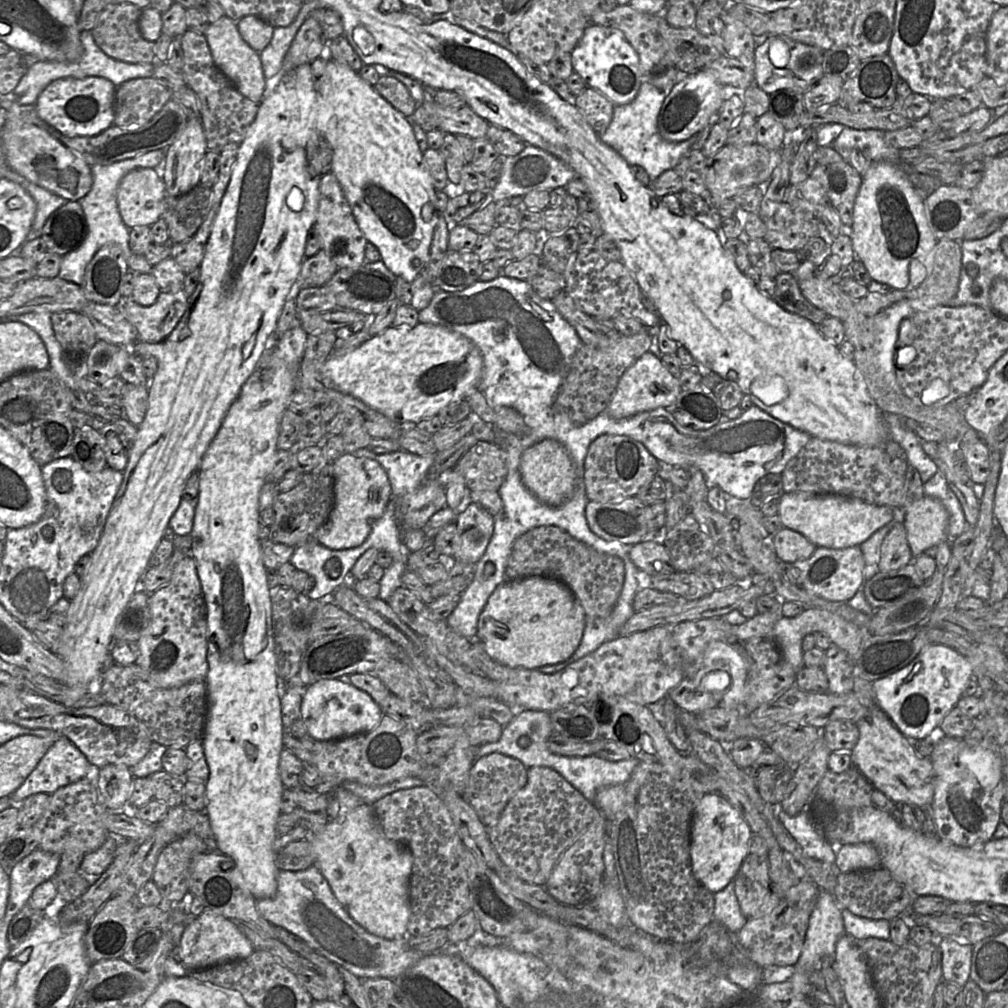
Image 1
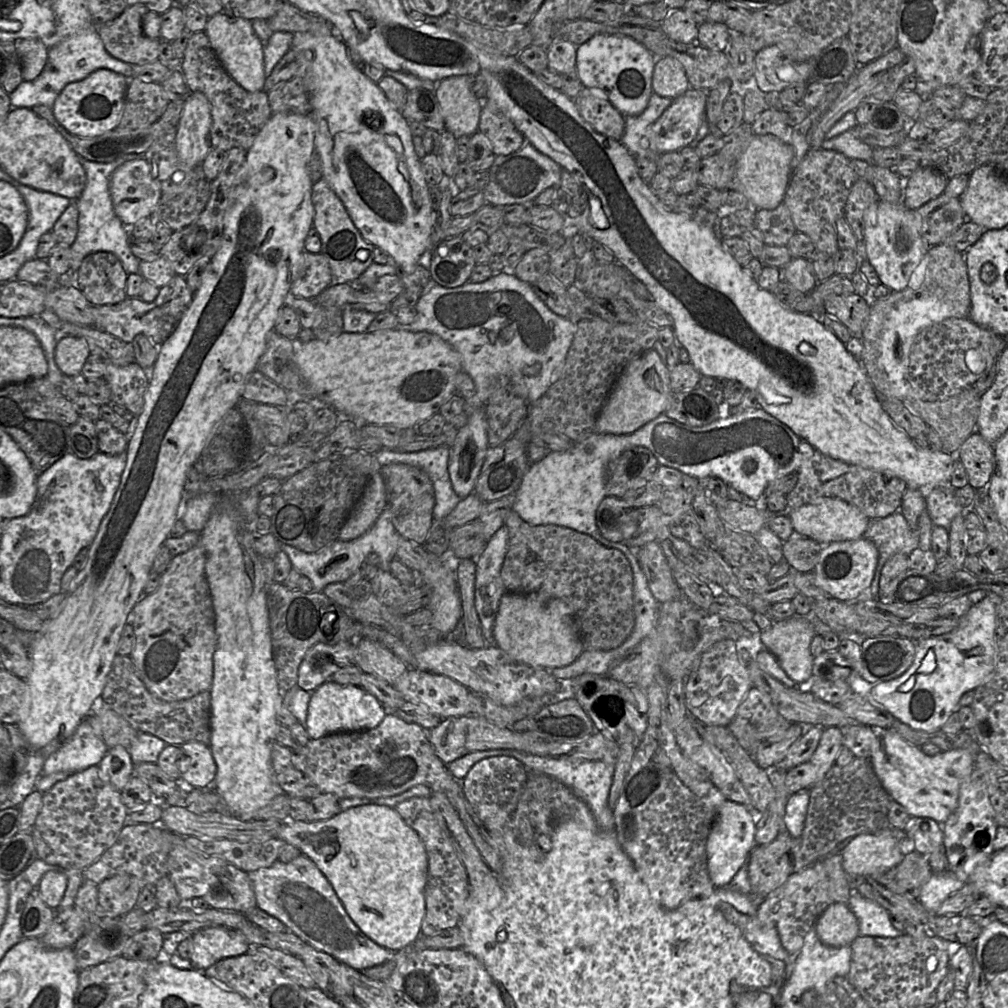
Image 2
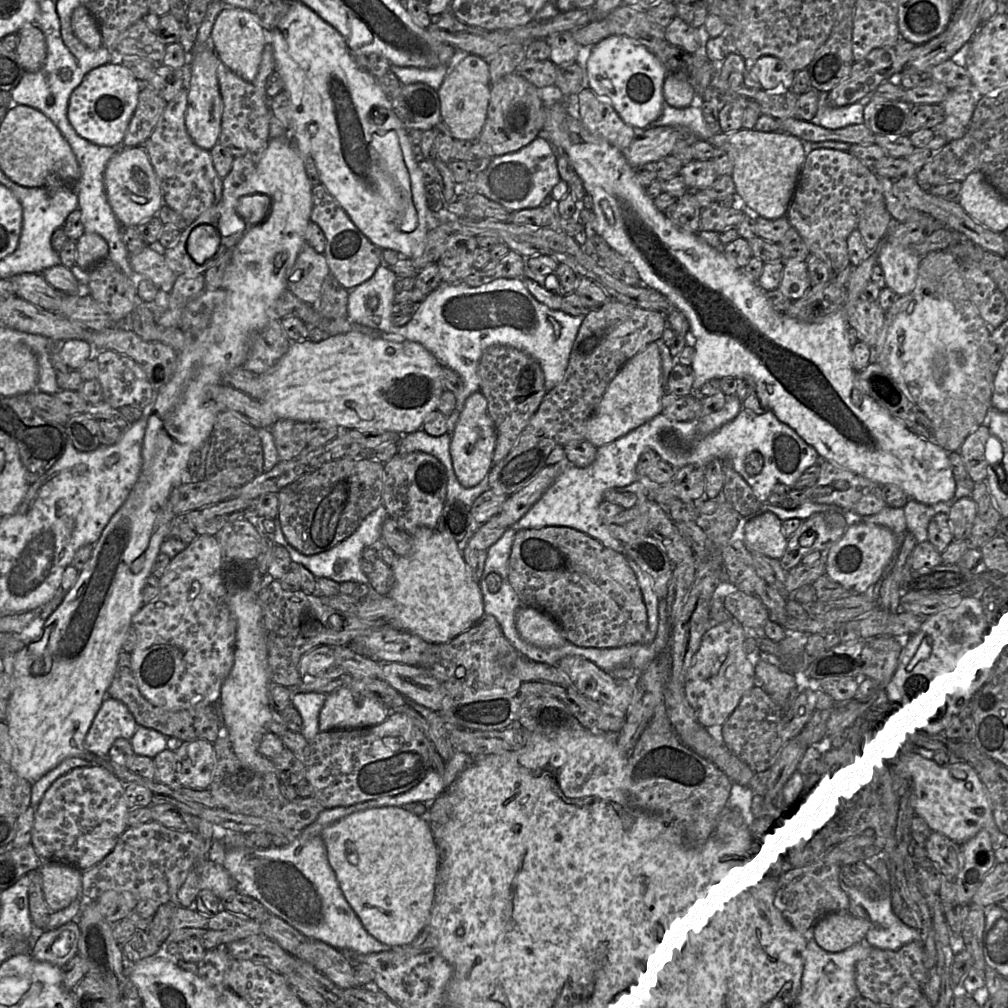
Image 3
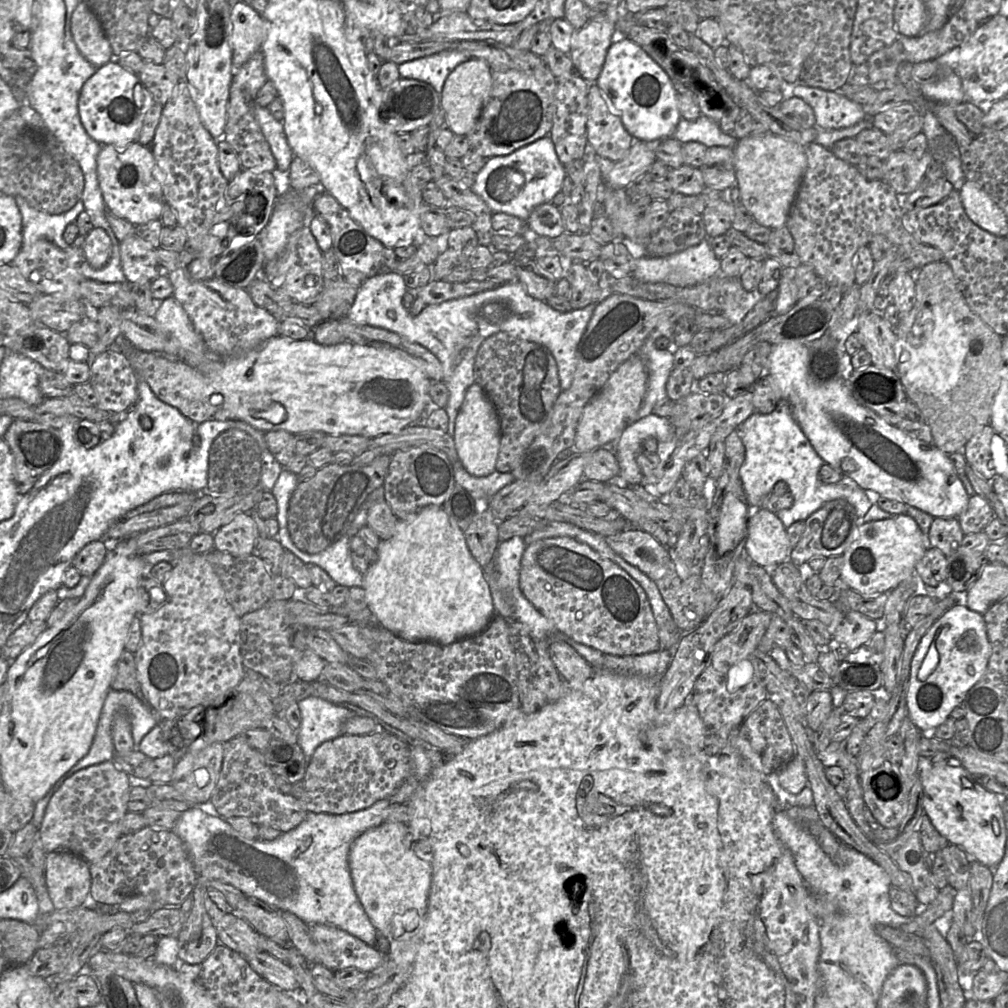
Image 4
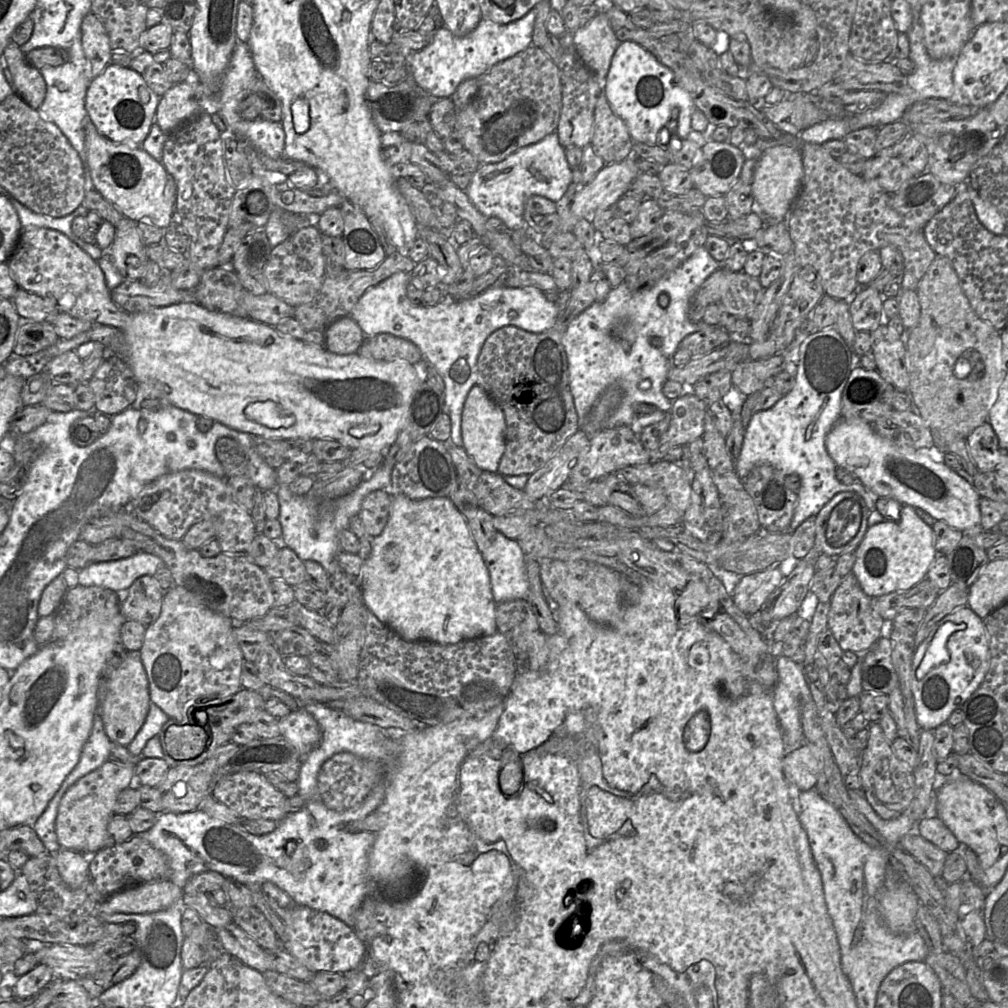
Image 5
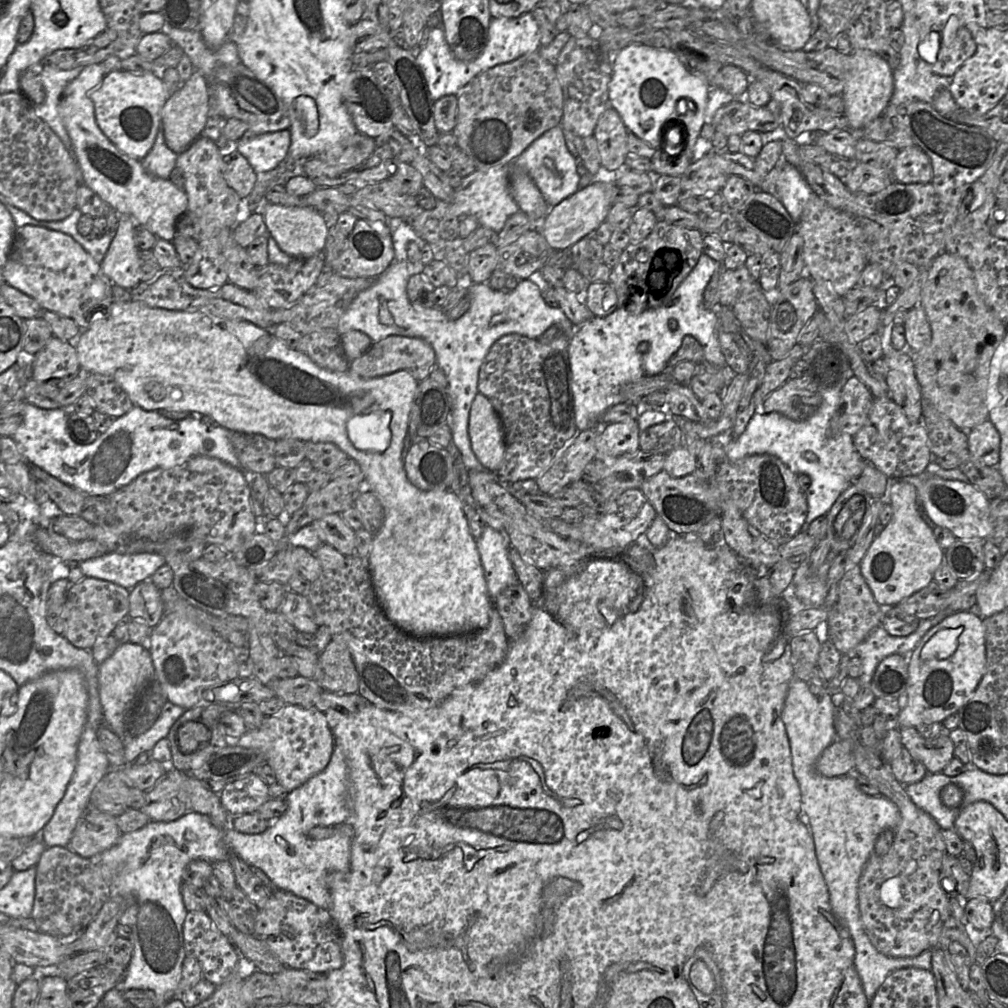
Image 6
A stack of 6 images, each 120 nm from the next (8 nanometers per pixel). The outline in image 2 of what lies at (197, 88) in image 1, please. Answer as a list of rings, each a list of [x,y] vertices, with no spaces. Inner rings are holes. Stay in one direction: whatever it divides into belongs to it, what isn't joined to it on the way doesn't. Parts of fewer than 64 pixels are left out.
[[[204,32],[192,33],[179,69],[190,92],[201,92],[209,101],[212,117],[209,135],[211,148],[226,152],[239,147],[247,151],[273,114],[267,93],[264,90],[248,92],[238,85],[221,65]]]

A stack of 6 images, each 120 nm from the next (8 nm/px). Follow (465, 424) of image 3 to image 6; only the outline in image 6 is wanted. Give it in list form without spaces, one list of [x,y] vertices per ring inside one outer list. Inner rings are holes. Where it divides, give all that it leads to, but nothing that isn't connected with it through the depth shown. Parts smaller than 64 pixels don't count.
[[[480,392],[472,402],[468,433],[479,462],[486,470],[497,473],[506,450],[504,428],[492,403]]]

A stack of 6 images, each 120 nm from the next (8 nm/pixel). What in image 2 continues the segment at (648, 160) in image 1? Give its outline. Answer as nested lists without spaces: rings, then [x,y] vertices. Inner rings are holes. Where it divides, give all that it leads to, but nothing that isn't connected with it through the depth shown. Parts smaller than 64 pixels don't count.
[[[652,93],[645,110],[635,116],[625,116],[624,133],[620,142],[634,156],[646,157],[657,162],[659,153],[650,148],[649,130],[673,99]]]

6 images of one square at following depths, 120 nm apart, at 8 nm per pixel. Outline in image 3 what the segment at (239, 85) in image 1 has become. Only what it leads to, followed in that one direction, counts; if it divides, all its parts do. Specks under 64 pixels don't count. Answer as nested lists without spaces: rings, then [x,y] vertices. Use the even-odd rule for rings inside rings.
[[[225,7],[217,16],[211,31],[211,46],[217,57],[232,72],[252,83],[256,77],[266,42],[266,33],[259,17],[252,11]]]

